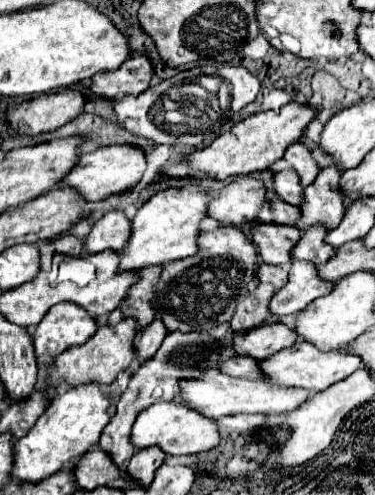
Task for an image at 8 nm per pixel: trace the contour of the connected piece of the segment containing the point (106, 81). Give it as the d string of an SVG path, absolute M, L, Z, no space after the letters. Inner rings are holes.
M134 55L116 71L96 73L90 81L90 91L100 99L116 99L122 95L140 95L150 87L154 75L152 63L144 55Z

